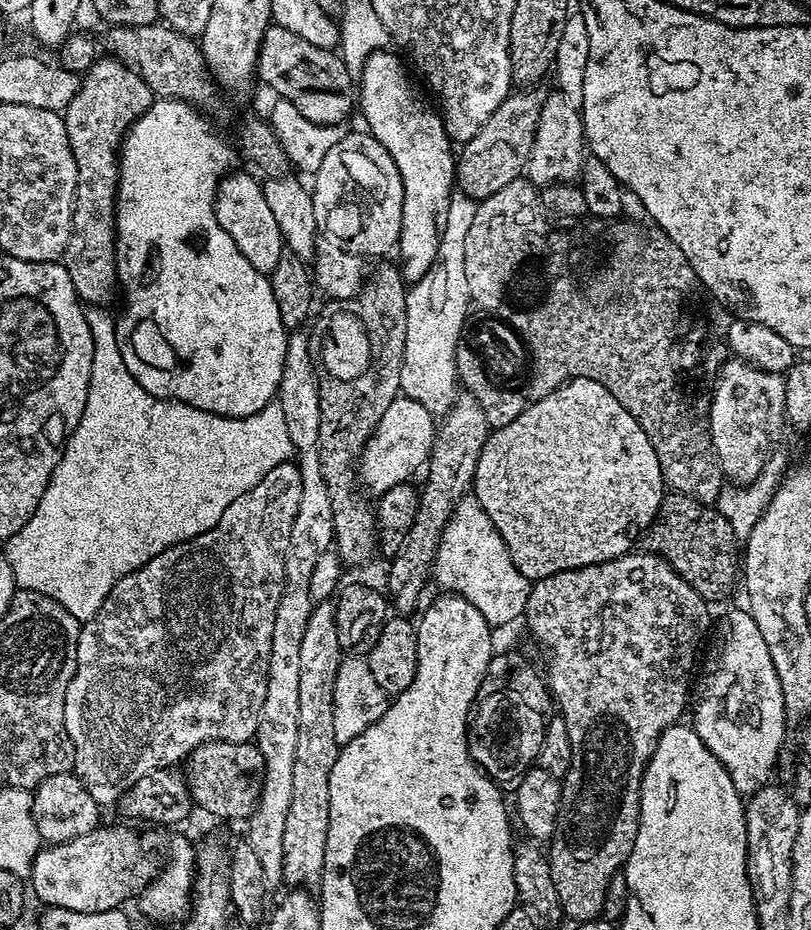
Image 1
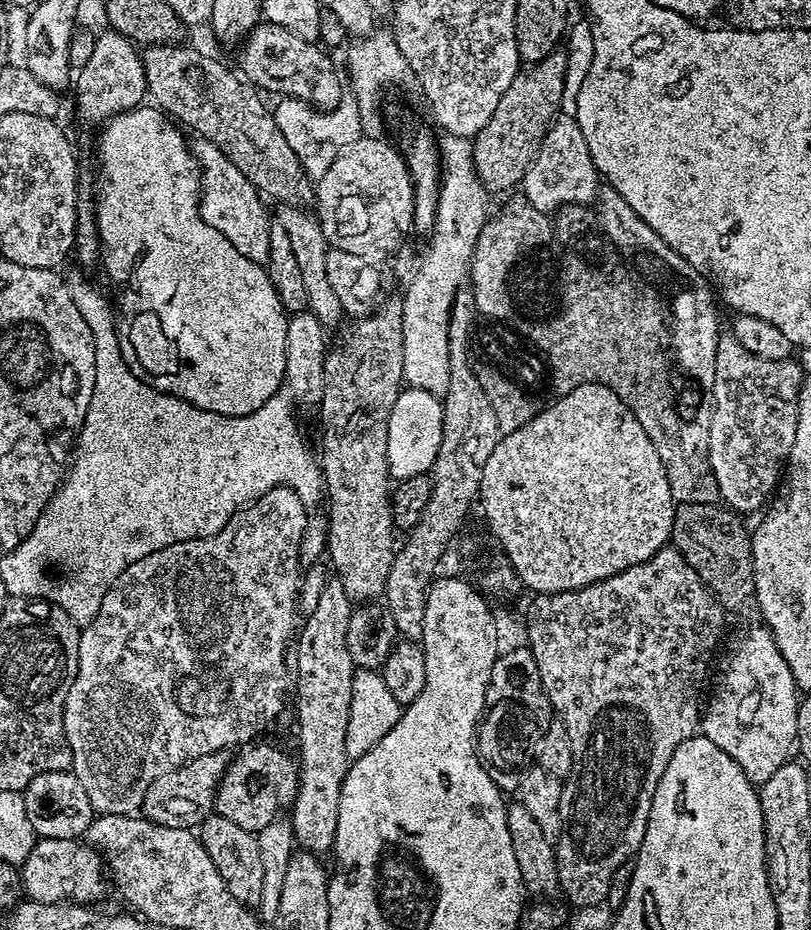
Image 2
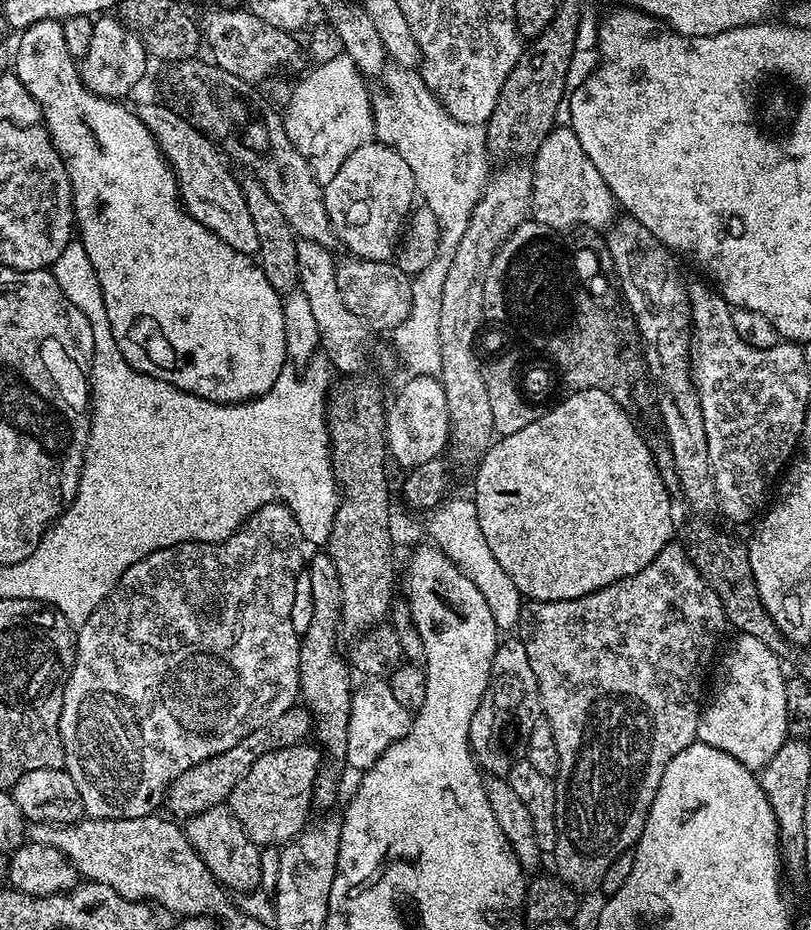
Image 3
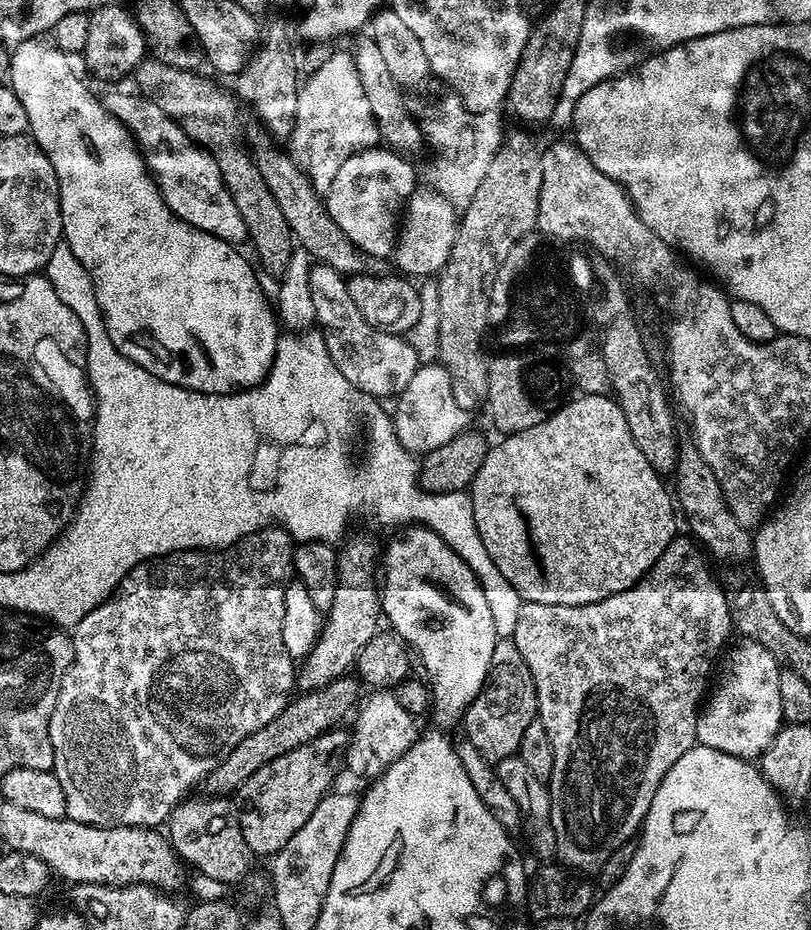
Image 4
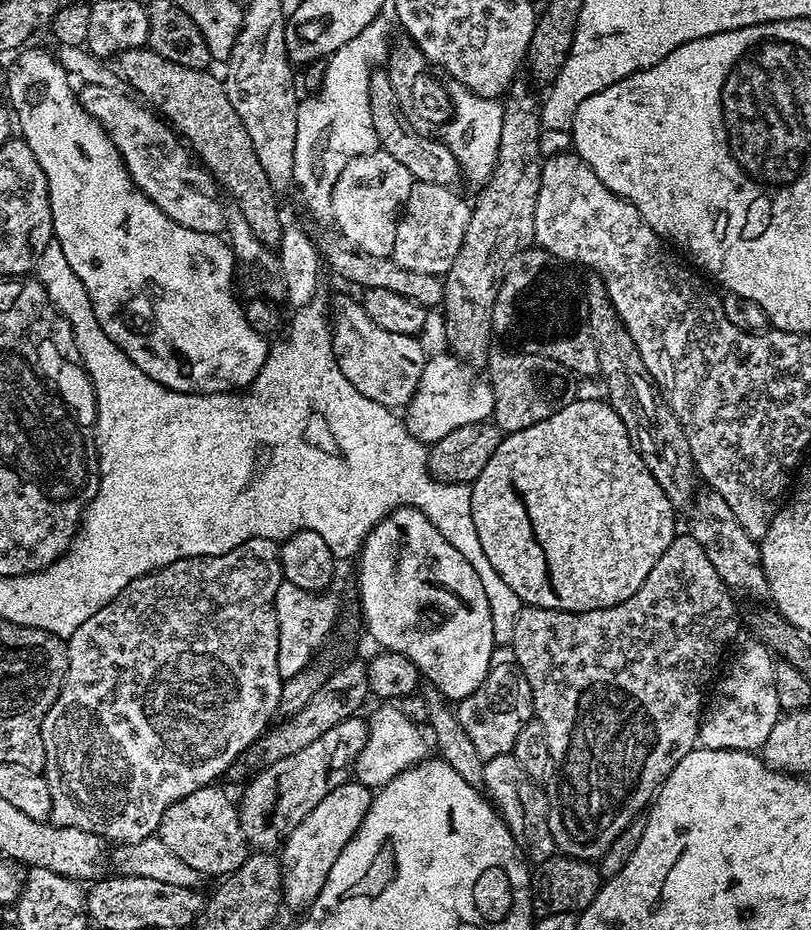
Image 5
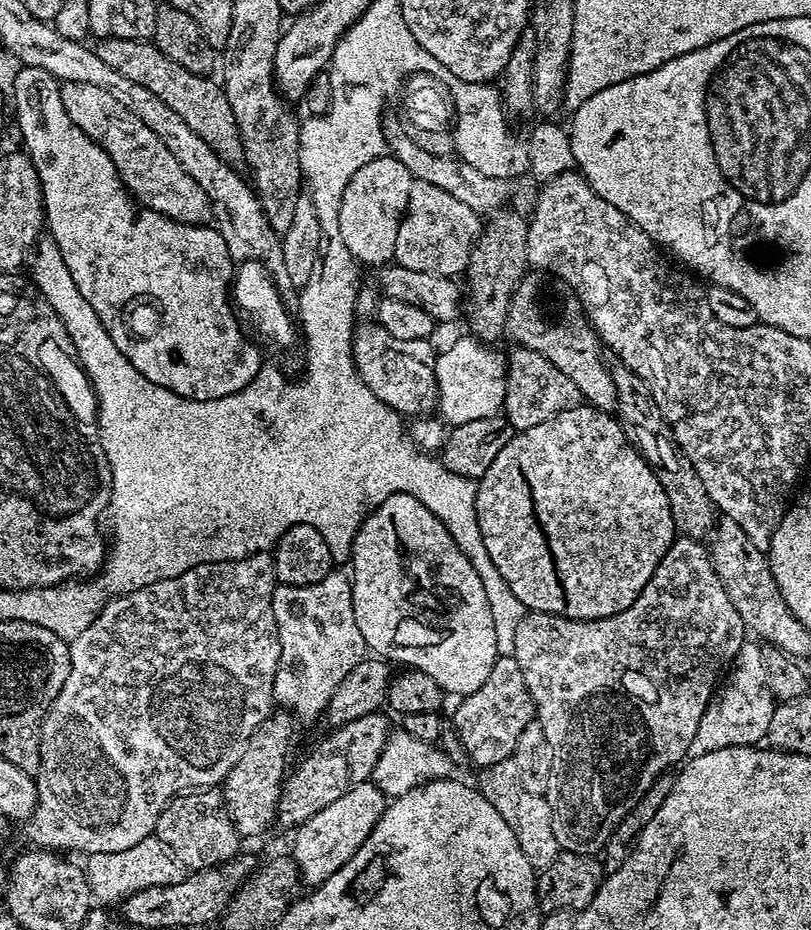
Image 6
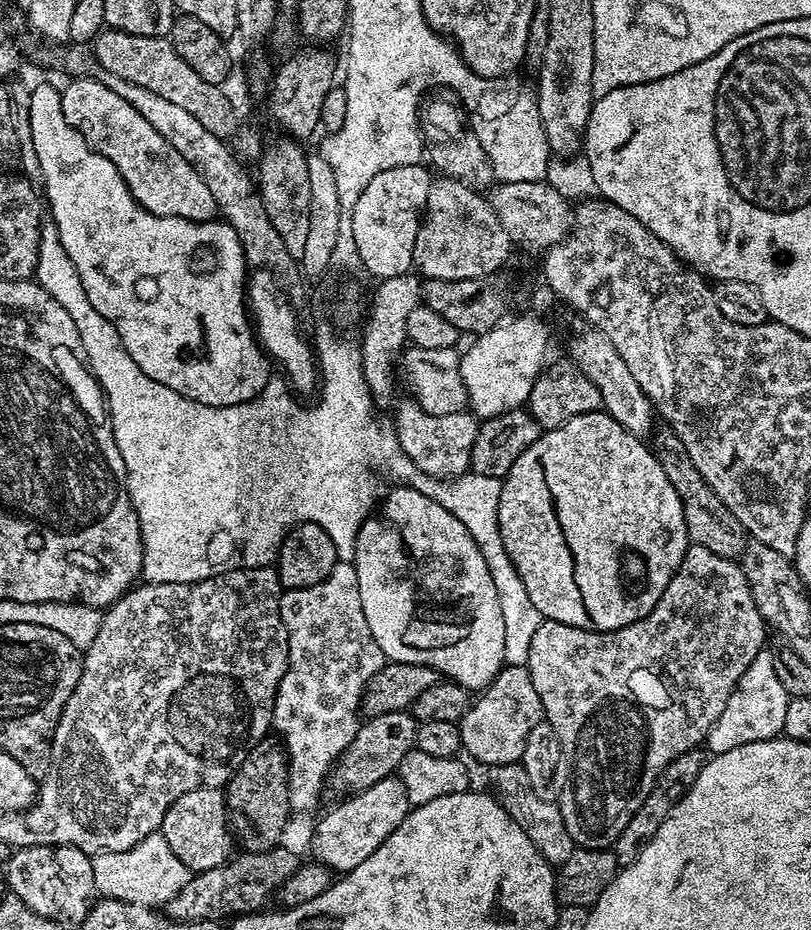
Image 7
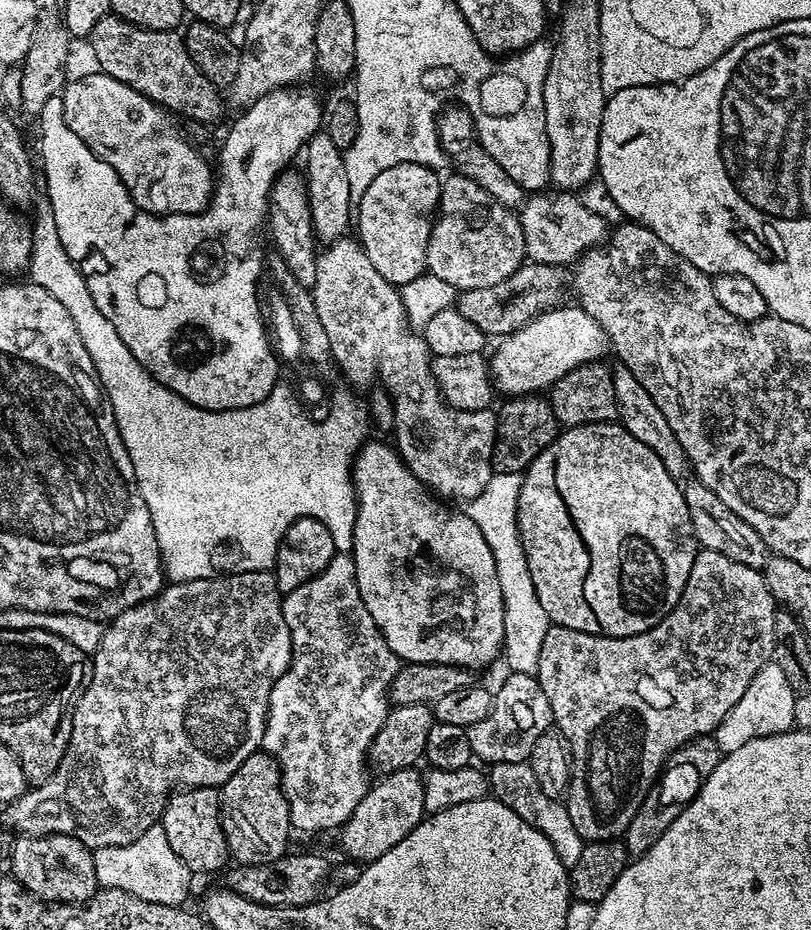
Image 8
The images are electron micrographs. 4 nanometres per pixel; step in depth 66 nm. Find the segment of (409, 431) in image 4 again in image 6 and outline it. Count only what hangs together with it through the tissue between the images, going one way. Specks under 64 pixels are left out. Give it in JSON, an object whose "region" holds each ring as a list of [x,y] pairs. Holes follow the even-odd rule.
{"region":[[[476,338],[460,340],[452,344],[448,349],[441,351],[436,357],[436,395],[438,397],[439,419],[445,425],[455,426],[474,422],[478,418],[490,418],[497,415],[504,407],[504,395],[506,394],[506,360],[503,355],[491,352],[492,348]]]}

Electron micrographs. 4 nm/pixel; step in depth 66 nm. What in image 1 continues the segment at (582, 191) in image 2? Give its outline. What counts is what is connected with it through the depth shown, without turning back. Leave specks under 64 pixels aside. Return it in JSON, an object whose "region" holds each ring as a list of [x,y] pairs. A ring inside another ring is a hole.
{"region":[[[559,90],[544,97],[542,114],[536,137],[530,150],[526,176],[533,185],[543,186],[553,182],[572,182],[581,175],[582,161],[586,156],[584,118],[581,109]]]}

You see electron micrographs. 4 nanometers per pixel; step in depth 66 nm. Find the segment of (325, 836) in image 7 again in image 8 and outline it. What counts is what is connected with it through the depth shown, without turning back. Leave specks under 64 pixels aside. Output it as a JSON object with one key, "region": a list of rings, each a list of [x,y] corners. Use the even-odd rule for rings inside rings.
{"region":[[[415,767],[403,768],[397,772],[390,772],[379,777],[380,781],[373,783],[369,787],[368,793],[362,798],[362,802],[358,802],[358,806],[354,806],[354,812],[350,814],[348,820],[344,821],[339,829],[340,844],[348,851],[347,855],[357,862],[371,862],[378,859],[382,854],[386,854],[386,850],[390,850],[398,842],[402,842],[402,838],[406,838],[406,834],[413,832],[420,821],[424,819],[426,813],[424,811],[424,782],[421,773]]]}

